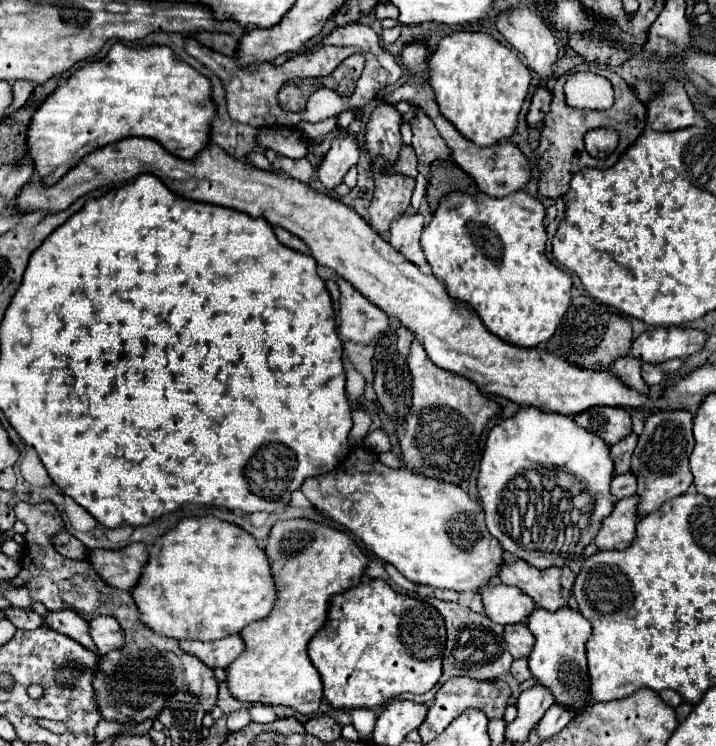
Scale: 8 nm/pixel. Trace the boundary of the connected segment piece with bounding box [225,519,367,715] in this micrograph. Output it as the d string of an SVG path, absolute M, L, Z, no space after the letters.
M305 519L277 521L269 531L265 553L271 561L271 575L275 575L275 609L269 617L239 631L245 651L225 671L225 683L241 703L285 705L303 715L315 715L323 699L323 685L309 661L307 645L327 619L331 595L361 583L367 557L347 533Z

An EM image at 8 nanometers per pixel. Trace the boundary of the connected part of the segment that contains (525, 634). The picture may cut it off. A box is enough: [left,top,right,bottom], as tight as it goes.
[505,623,533,659]

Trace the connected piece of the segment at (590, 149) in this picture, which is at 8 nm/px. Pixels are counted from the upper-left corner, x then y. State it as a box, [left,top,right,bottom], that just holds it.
[585,127,619,159]

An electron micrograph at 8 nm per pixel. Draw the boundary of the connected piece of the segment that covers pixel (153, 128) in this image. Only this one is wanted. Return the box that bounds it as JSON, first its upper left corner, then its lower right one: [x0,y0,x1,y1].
[27,43,215,185]

